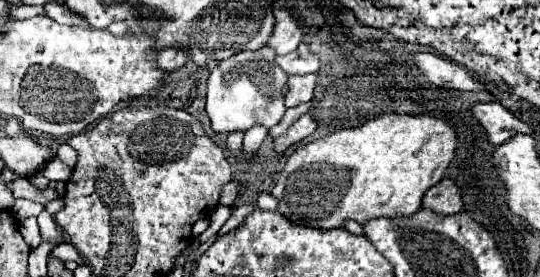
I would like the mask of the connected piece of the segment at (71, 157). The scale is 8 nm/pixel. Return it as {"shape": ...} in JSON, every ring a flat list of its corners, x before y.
{"shape":[[61,144,61,146,57,148,57,158,59,158,61,162,69,164,69,166,75,166,75,162,77,162,77,152,75,152,69,144]]}

